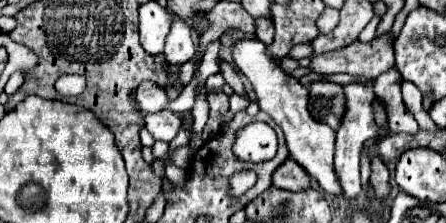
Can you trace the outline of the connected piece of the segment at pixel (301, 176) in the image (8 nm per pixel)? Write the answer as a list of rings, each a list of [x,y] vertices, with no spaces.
[[[289,157],[287,163],[283,163],[279,171],[275,171],[273,185],[279,189],[287,189],[287,191],[305,191],[311,187],[311,177],[299,163],[295,163]]]

